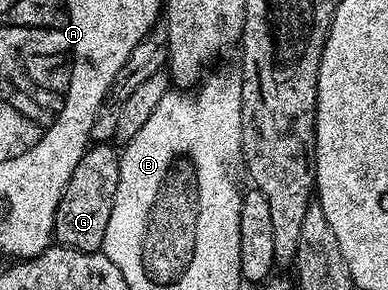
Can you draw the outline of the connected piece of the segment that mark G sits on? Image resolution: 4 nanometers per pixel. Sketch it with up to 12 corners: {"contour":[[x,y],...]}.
{"contour":[[93,143],[79,157],[55,213],[53,237],[101,251],[118,148]]}

